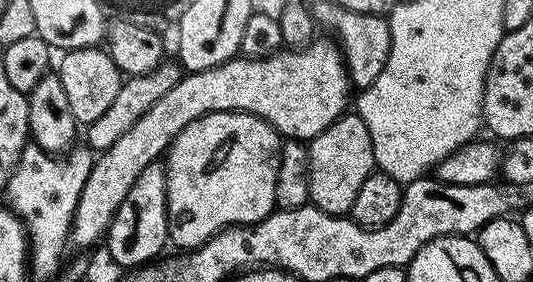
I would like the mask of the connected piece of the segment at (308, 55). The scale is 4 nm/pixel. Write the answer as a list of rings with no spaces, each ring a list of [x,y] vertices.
[[[315,40],[309,48],[302,51],[294,51],[290,49],[283,49],[281,52],[268,56],[267,58],[244,58],[241,56],[235,56],[230,59],[230,61],[223,64],[223,66],[217,66],[216,68],[208,68],[207,70],[195,70],[193,72],[187,73],[182,76],[179,82],[170,92],[165,93],[160,100],[157,100],[156,104],[150,107],[148,112],[144,113],[144,116],[140,118],[128,130],[124,133],[124,136],[120,137],[120,140],[116,144],[112,144],[107,150],[101,151],[94,159],[94,167],[92,172],[88,176],[88,180],[84,184],[84,192],[80,196],[80,204],[76,208],[74,213],[74,223],[70,229],[70,241],[76,247],[79,246],[84,252],[89,251],[91,248],[97,247],[99,243],[103,241],[106,237],[106,229],[110,227],[110,222],[114,218],[114,214],[120,208],[120,204],[124,204],[124,196],[128,196],[128,192],[132,192],[132,184],[136,184],[136,179],[139,178],[140,172],[144,172],[144,168],[148,168],[148,164],[159,161],[169,151],[171,144],[174,142],[174,137],[180,132],[184,132],[184,128],[188,128],[188,124],[192,124],[192,120],[197,118],[203,118],[205,114],[215,114],[216,112],[228,112],[229,110],[235,111],[239,114],[254,114],[258,118],[262,118],[278,131],[279,135],[286,140],[309,140],[316,137],[317,134],[322,134],[325,130],[331,129],[335,125],[334,122],[343,117],[347,113],[348,107],[346,105],[351,105],[352,94],[350,98],[350,90],[352,91],[352,83],[350,81],[350,73],[346,71],[346,64],[342,60],[342,51],[333,41],[321,42],[321,40]]]

